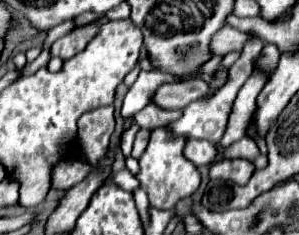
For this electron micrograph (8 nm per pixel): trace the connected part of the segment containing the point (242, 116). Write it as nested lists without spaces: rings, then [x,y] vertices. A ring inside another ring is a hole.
[[[259,71],[251,73],[251,77],[245,81],[245,85],[241,87],[237,99],[235,99],[235,105],[233,105],[233,111],[229,115],[229,121],[227,121],[227,129],[219,141],[219,147],[221,149],[227,149],[231,143],[239,141],[243,135],[245,135],[245,129],[249,125],[249,119],[251,119],[251,113],[253,109],[257,107],[255,101],[257,101],[257,95],[261,93],[263,85],[267,83],[267,77],[261,75]]]

